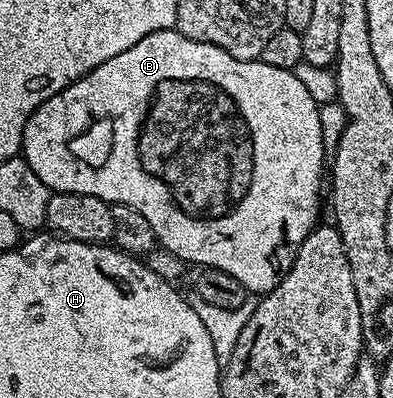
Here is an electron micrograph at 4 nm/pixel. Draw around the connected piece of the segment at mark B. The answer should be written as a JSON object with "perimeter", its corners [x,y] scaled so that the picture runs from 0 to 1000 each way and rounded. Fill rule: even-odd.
{"perimeter":[[[448,73],[412,75],[410,80],[389,80],[379,90],[369,90],[369,101],[349,101],[349,111],[338,111],[338,121],[318,121],[318,131],[305,131],[303,138],[288,141],[288,151],[267,151],[267,161],[247,161],[247,171],[237,171],[237,181],[226,181],[211,196],[201,196],[183,216],[165,219],[153,236],[137,236],[125,251],[115,251],[102,261],[97,271],[69,294],[69,309],[59,324],[53,394],[71,407],[81,432],[104,452],[104,460],[122,467],[127,480],[142,487],[196,482],[216,492],[247,492],[257,503],[267,503],[295,518],[326,518],[328,523],[338,523],[349,533],[359,533],[359,543],[369,543],[369,553],[379,553],[379,573],[389,573],[394,606],[407,621],[427,626],[430,633],[455,646],[468,661],[483,663],[486,668],[489,663],[496,666],[496,673],[583,683],[583,693],[613,704],[618,721],[641,741],[667,744],[682,739],[695,724],[705,724],[705,714],[715,714],[715,704],[730,691],[751,651],[751,638],[743,633],[758,631],[761,616],[776,603],[776,593],[786,593],[786,583],[802,575],[807,560],[814,555],[812,475],[817,475],[819,467],[824,475],[827,467],[827,397],[822,407],[822,296],[812,289],[812,281],[817,281],[817,266],[796,251],[794,241],[786,241],[786,229],[776,224],[776,214],[766,211],[766,201],[756,196],[748,176],[695,171],[695,161],[674,161],[664,151],[651,151],[646,156],[603,151],[593,141],[583,141],[583,131],[573,131],[542,111],[481,101],[466,93]]]}

